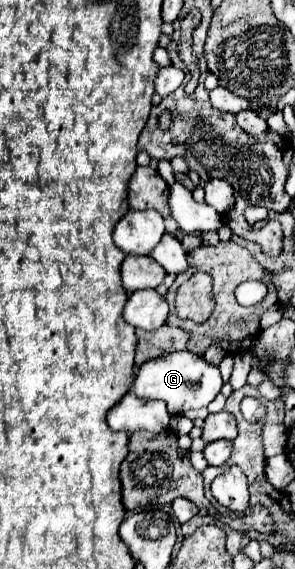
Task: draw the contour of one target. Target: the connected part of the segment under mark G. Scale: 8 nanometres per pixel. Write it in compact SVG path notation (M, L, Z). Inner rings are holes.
M182 350L182 352L172 352L172 354L166 354L166 356L160 356L156 360L148 360L146 364L142 364L140 372L136 372L132 390L140 398L164 400L168 404L168 412L178 414L190 408L206 408L220 394L222 384L224 380L220 376L218 366L212 366L200 354Z

